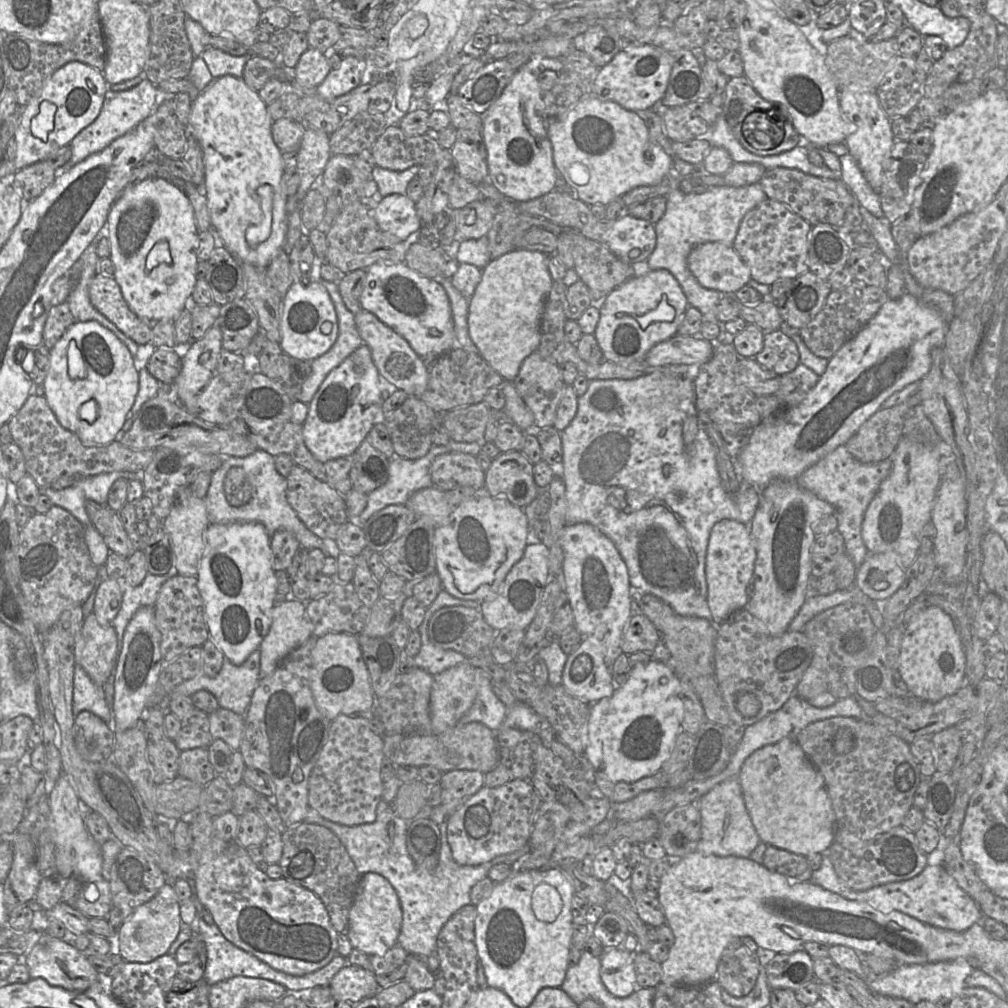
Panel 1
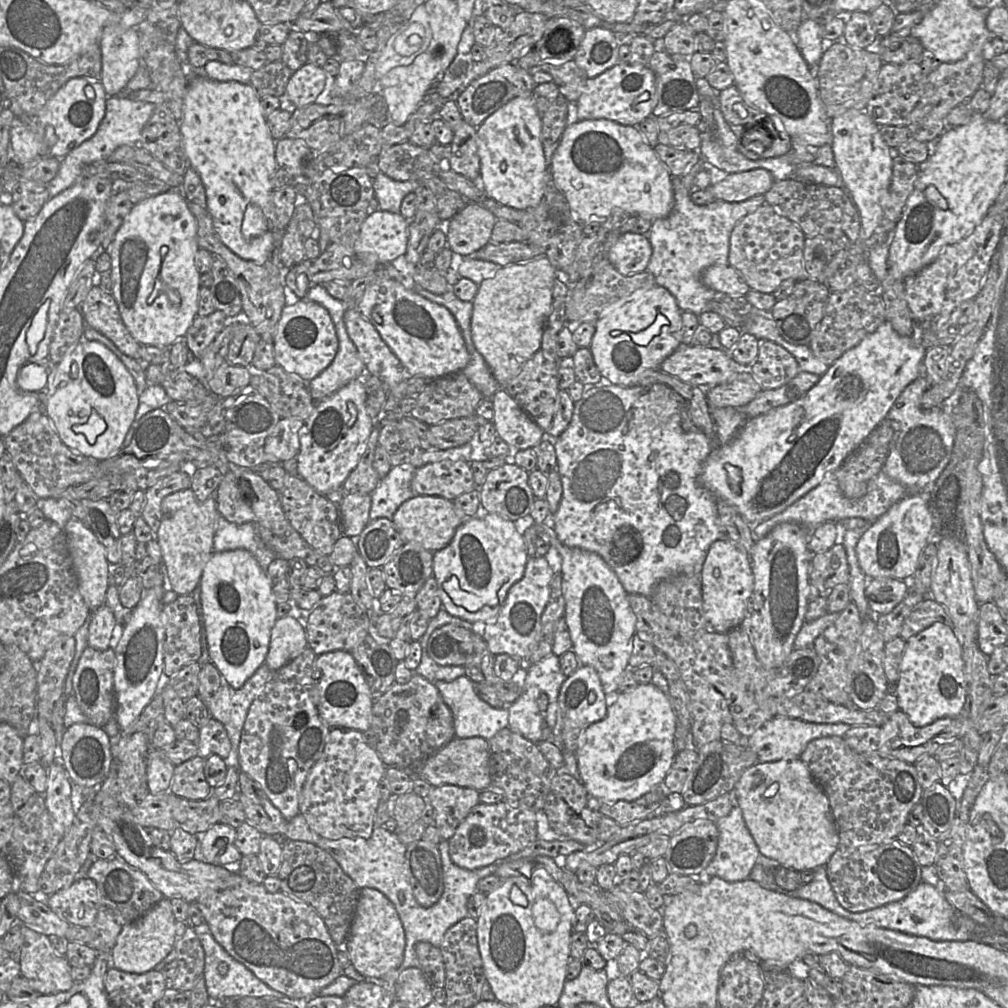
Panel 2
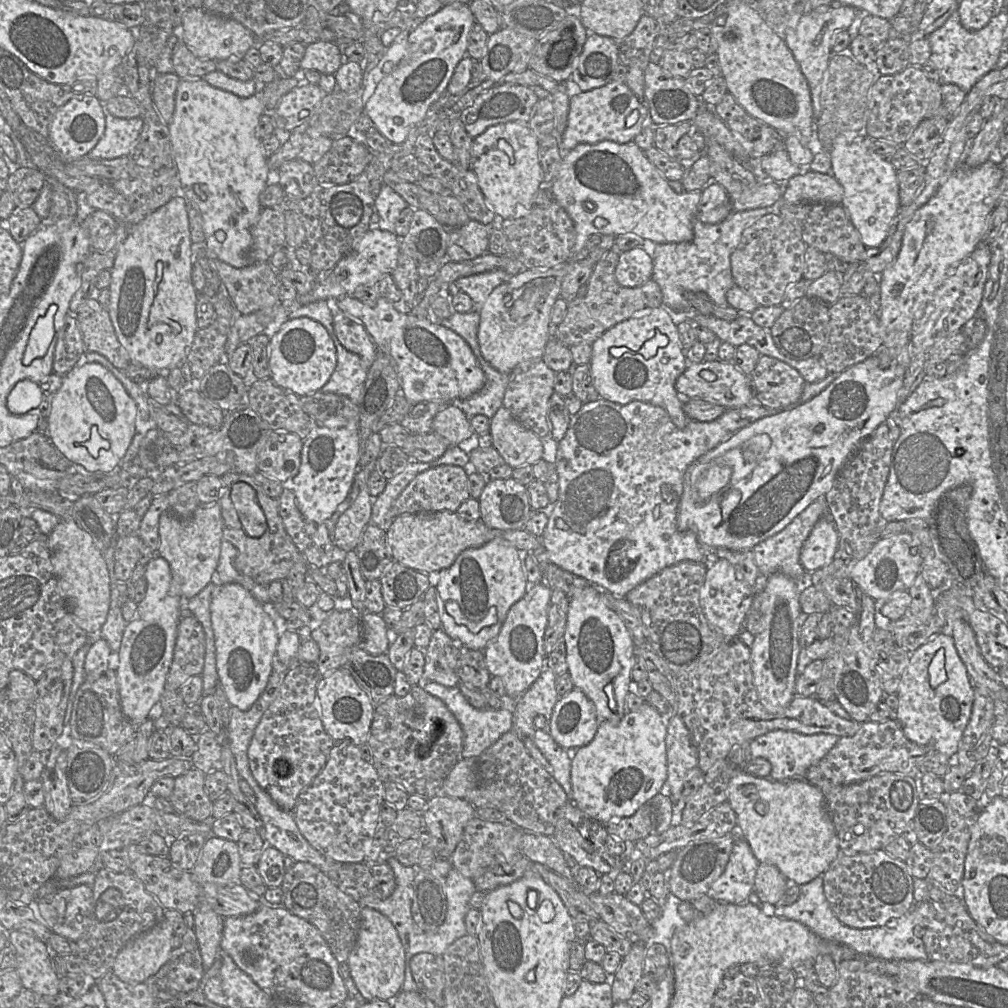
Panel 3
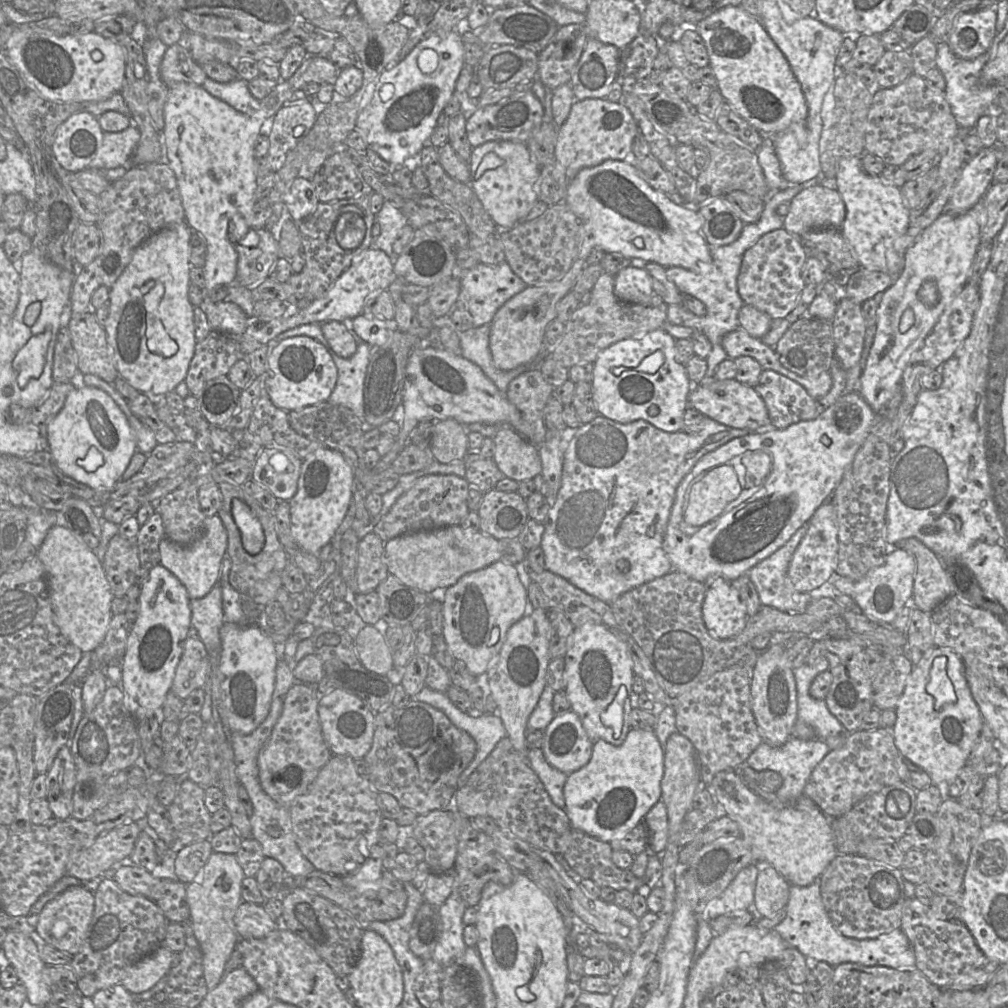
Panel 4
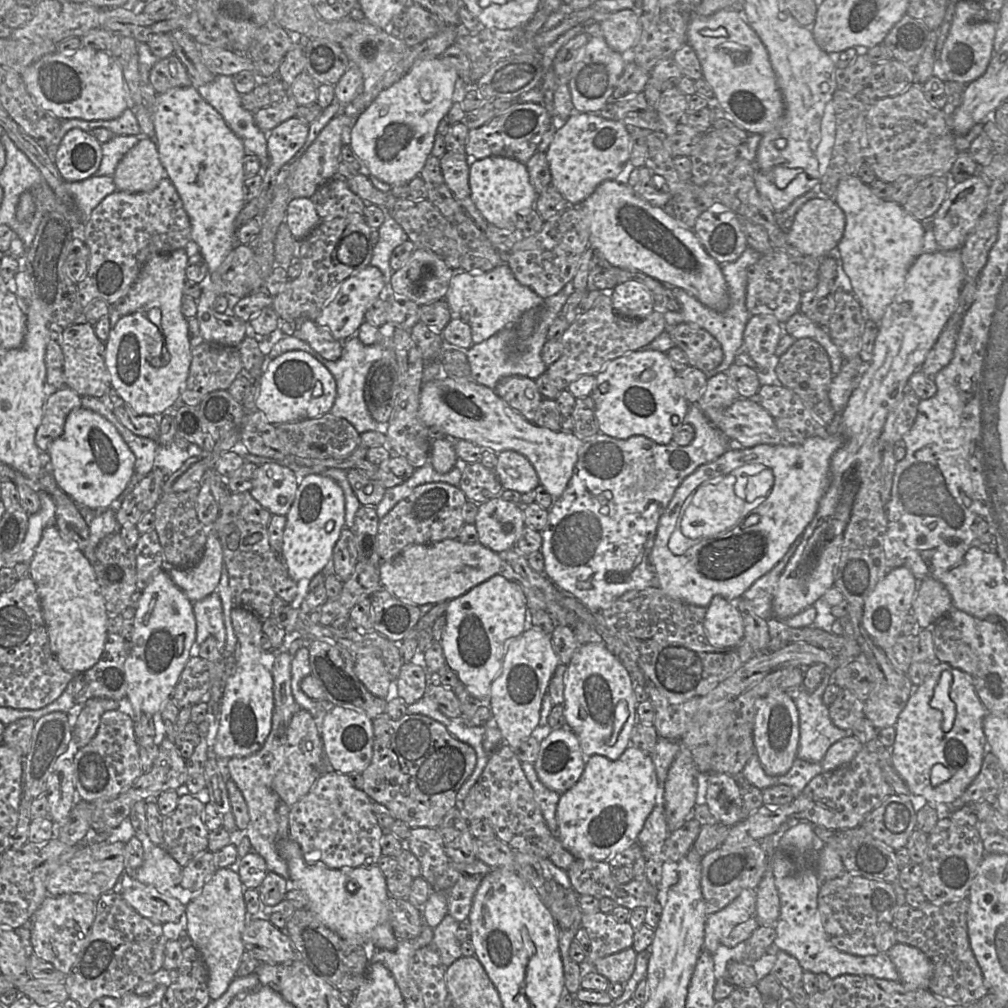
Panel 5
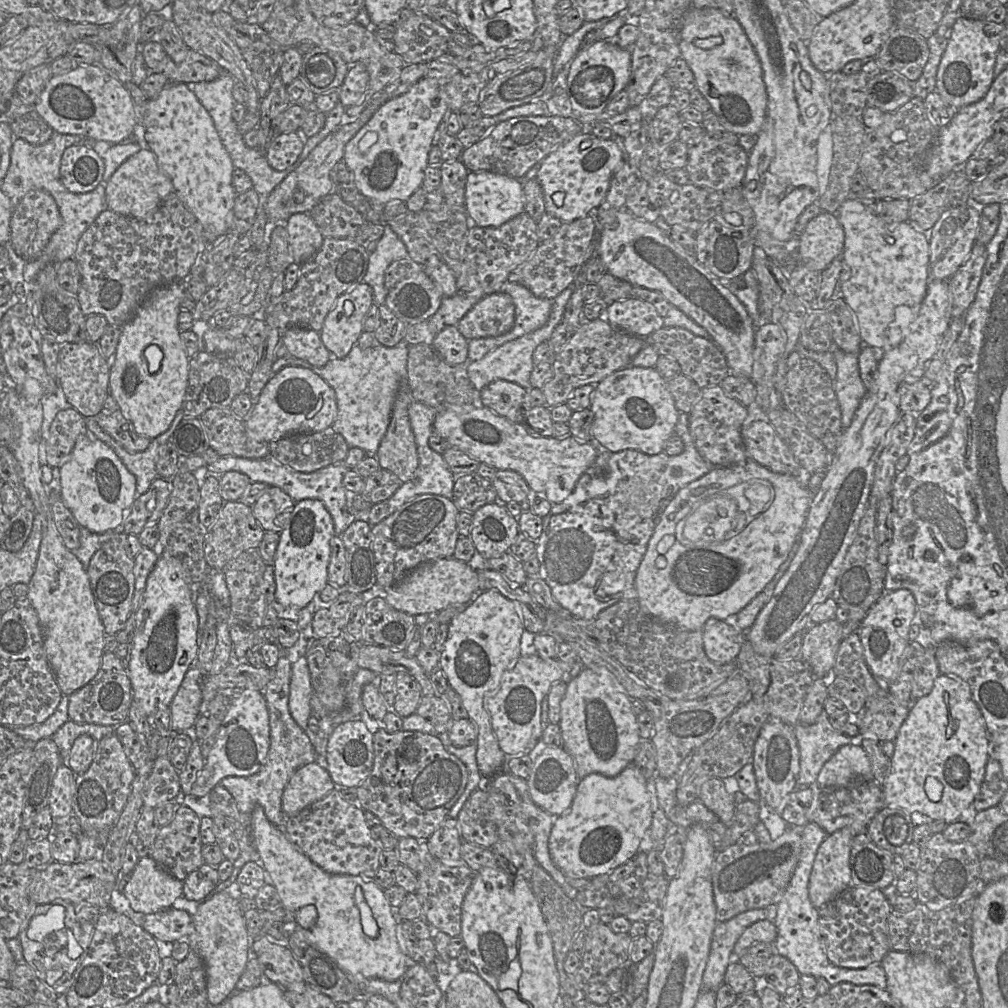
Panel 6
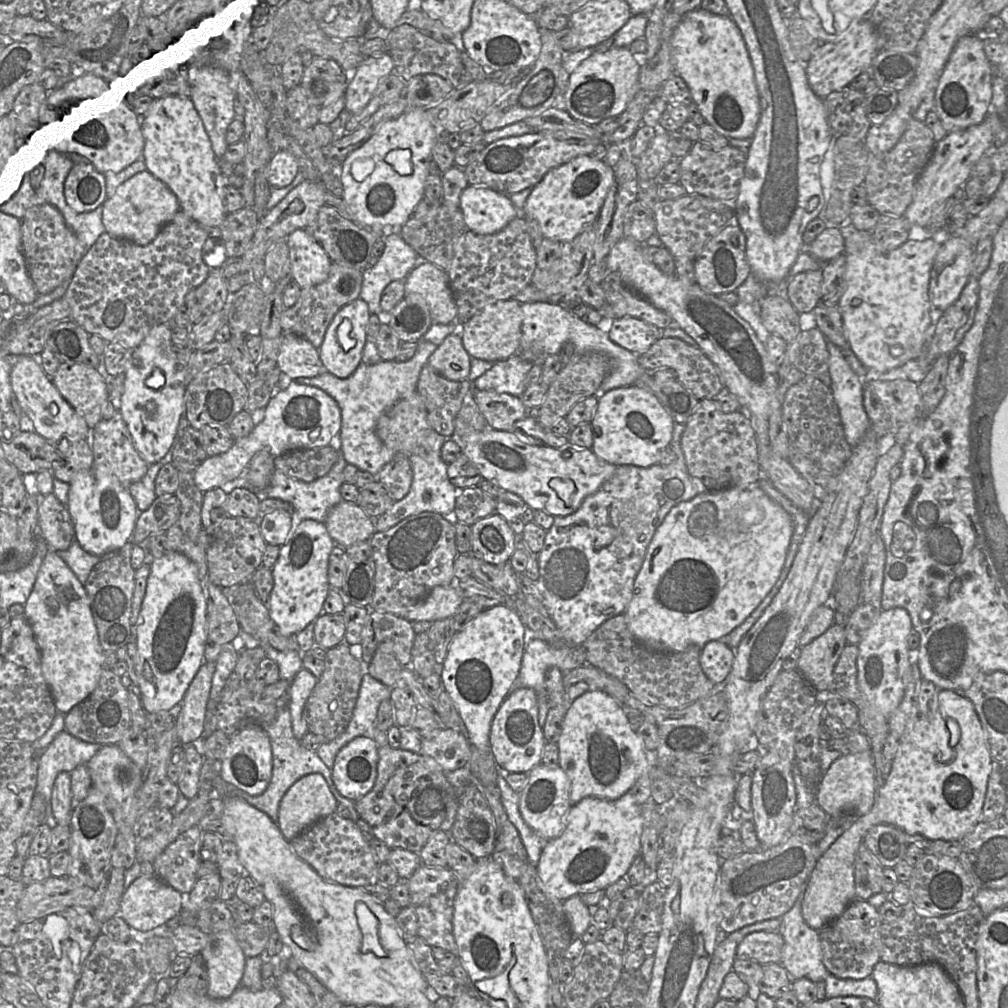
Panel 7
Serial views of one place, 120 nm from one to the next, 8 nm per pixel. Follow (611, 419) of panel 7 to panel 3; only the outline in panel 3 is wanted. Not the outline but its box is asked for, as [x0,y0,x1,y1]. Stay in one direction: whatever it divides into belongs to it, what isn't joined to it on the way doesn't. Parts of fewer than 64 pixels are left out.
[589,305,690,429]

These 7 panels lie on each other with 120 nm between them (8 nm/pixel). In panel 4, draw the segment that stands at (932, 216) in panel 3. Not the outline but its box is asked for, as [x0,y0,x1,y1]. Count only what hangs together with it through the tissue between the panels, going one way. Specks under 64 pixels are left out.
[857,202,985,415]

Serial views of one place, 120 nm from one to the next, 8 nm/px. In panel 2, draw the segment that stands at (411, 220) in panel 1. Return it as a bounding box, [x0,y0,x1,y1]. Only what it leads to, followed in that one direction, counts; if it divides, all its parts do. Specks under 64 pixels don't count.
[354,210,408,265]

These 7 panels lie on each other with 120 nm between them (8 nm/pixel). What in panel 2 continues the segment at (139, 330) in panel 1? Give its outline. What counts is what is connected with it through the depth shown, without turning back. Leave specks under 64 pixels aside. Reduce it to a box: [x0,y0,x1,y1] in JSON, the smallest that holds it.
[80,285,143,359]

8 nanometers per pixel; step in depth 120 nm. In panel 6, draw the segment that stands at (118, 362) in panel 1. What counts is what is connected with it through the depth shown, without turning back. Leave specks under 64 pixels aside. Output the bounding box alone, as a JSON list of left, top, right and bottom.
[60,433,136,534]

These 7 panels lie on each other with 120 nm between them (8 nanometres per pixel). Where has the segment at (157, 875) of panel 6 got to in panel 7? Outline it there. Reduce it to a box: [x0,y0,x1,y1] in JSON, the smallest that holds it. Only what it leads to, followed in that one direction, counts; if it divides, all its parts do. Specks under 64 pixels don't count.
[119,873,181,931]

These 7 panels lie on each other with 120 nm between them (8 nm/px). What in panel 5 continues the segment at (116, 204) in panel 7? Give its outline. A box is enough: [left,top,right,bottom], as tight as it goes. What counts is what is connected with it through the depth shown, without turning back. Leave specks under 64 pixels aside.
[113,134,168,193]

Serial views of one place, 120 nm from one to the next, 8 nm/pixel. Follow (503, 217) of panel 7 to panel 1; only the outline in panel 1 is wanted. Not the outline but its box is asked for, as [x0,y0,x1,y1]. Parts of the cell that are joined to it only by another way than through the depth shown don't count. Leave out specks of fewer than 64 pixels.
[481,66,558,202]

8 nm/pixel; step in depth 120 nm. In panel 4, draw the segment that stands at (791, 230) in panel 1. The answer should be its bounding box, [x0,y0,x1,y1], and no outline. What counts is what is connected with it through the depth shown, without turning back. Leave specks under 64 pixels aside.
[737,229,807,320]

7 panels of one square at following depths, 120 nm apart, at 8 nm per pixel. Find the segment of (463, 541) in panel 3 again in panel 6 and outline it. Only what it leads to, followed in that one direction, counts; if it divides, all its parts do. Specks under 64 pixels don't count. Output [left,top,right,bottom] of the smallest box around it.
[381,557,481,617]

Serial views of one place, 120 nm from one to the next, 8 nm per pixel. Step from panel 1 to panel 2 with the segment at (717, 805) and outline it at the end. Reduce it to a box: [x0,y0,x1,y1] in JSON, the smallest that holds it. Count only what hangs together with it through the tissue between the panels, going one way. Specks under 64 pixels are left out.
[691,805,759,884]

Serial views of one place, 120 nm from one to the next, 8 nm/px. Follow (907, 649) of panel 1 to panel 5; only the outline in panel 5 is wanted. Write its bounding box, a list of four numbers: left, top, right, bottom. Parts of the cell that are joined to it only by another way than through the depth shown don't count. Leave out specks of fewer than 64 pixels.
[891,662,988,807]

